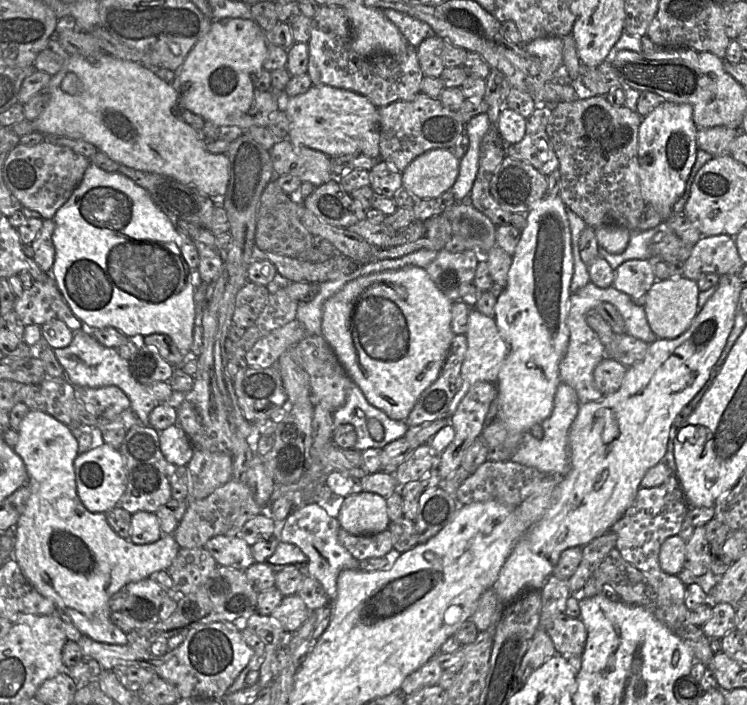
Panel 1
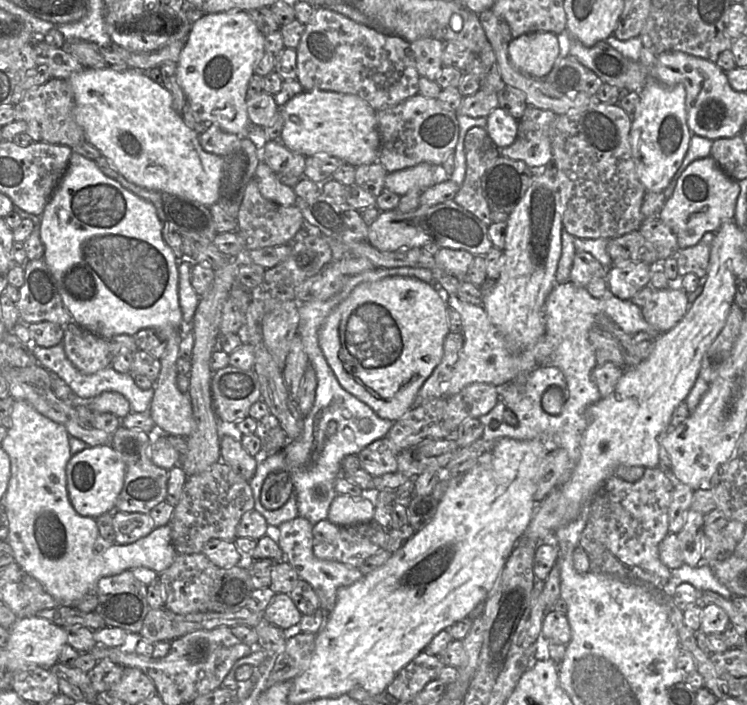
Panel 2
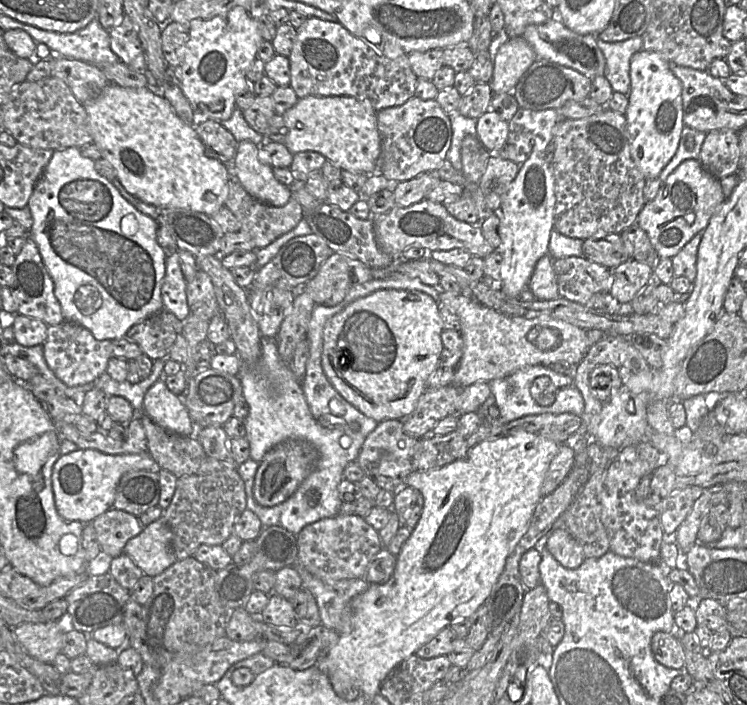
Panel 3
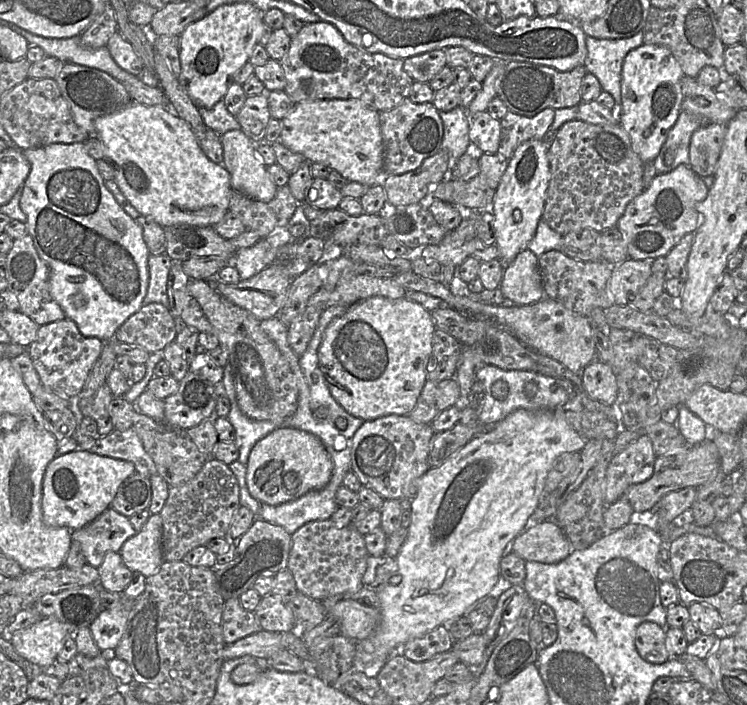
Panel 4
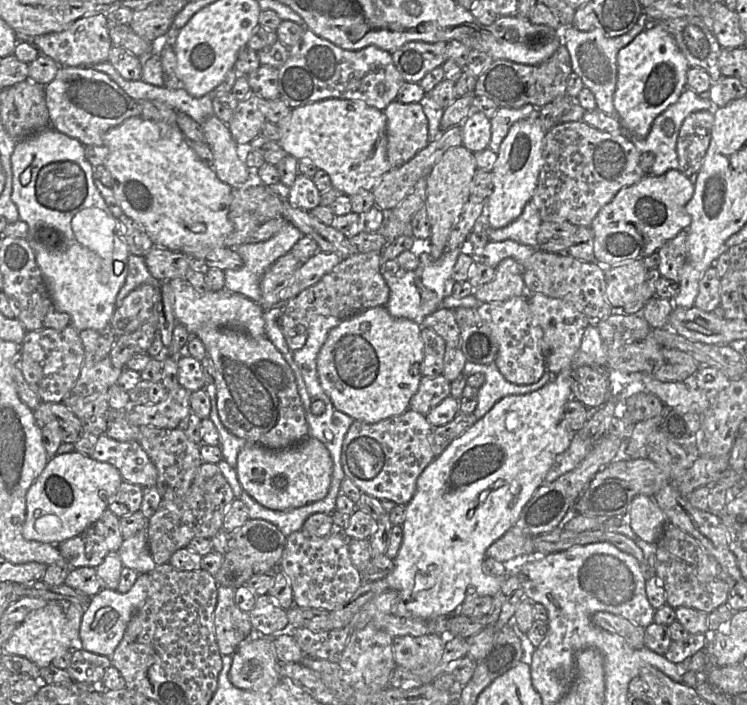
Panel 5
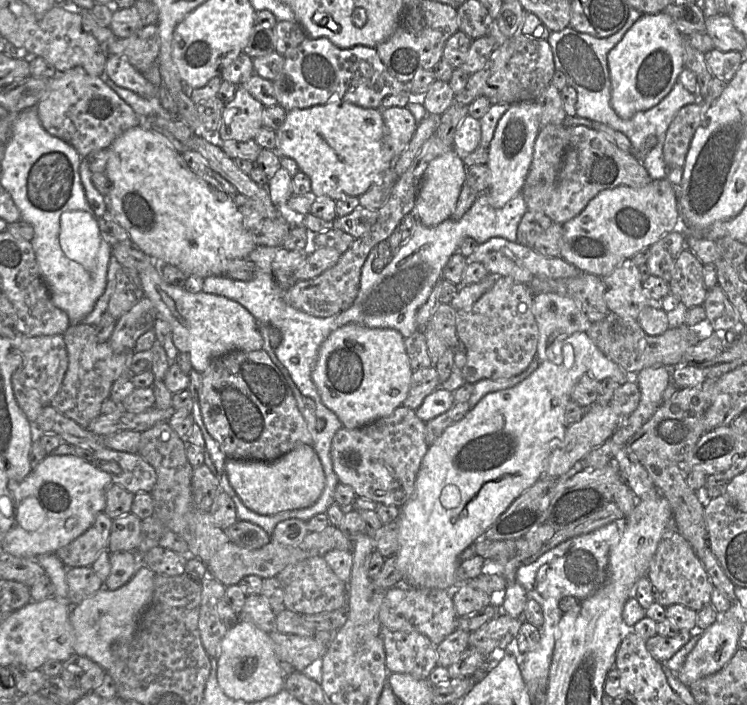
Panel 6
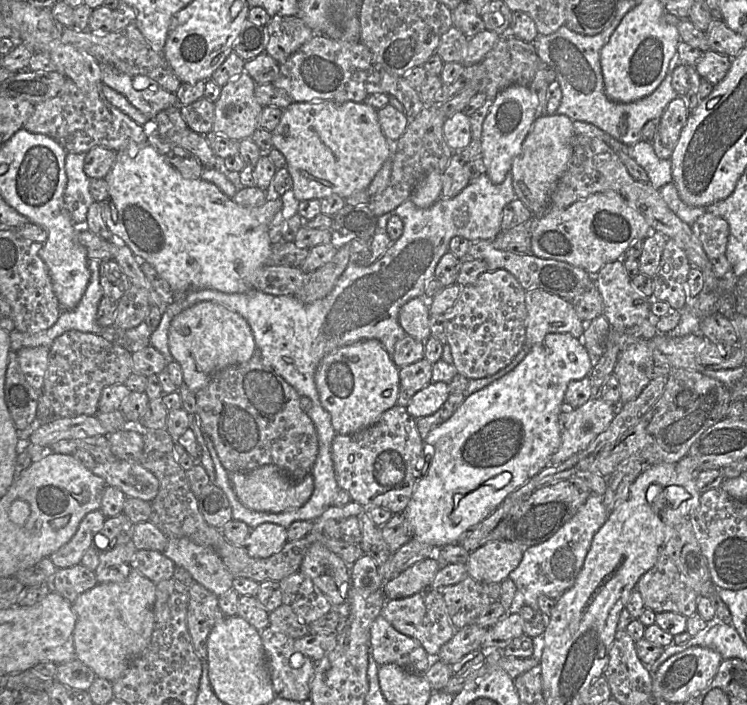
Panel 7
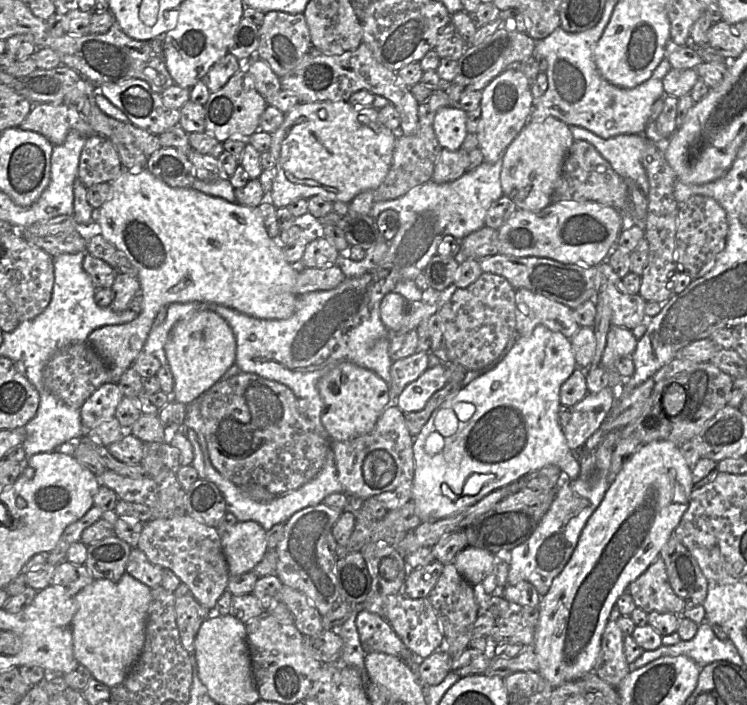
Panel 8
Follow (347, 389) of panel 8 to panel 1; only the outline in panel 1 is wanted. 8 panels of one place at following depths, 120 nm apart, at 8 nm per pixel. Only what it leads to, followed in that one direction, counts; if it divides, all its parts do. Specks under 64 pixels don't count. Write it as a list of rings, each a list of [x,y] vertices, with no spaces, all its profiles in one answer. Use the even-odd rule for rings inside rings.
[[[409,266],[399,270],[373,273],[351,280],[324,303],[321,335],[334,351],[347,375],[362,390],[368,402],[385,412],[389,418],[406,421],[419,396],[438,378],[449,352],[451,342],[455,336],[451,330],[451,306],[452,301],[436,287],[426,269]]]

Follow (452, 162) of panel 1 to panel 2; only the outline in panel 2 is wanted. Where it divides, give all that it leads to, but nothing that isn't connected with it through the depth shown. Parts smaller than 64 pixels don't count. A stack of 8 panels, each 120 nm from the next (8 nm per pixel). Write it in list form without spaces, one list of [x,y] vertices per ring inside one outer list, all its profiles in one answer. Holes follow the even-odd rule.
[[[420,163],[412,167],[388,173],[385,178],[385,189],[405,195],[410,191],[424,191],[436,183],[448,179],[442,166]]]

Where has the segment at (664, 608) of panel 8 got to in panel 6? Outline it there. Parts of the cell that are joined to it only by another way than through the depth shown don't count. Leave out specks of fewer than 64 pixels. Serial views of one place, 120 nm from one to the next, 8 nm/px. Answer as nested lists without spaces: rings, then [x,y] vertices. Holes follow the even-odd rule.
[[[675,528],[662,535],[646,577],[652,584],[655,602],[664,607],[679,604],[698,612],[710,605],[715,589],[692,546]]]

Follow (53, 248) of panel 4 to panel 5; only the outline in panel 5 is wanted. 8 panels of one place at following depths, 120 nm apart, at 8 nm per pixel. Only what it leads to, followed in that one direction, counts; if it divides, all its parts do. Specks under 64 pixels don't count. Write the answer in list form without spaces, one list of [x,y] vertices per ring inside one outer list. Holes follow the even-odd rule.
[[[50,126],[16,143],[11,166],[11,198],[19,212],[19,219],[28,225],[27,240],[55,307],[70,316],[71,324],[78,332],[85,329],[101,332],[110,325],[117,308],[116,297],[127,277],[130,253],[116,233],[117,218],[112,215],[94,184],[94,167],[86,158],[85,146]]]

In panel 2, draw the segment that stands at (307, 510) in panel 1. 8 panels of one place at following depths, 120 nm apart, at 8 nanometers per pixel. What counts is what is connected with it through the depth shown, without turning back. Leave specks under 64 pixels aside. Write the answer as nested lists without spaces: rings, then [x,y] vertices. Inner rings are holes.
[[[301,516],[282,523],[274,530],[277,541],[284,553],[284,561],[290,563],[297,571],[299,578],[308,582],[319,597],[320,609],[328,615],[333,610],[337,591],[342,586],[349,586],[360,580],[364,575],[359,568],[338,561],[323,560],[313,552],[314,525]]]

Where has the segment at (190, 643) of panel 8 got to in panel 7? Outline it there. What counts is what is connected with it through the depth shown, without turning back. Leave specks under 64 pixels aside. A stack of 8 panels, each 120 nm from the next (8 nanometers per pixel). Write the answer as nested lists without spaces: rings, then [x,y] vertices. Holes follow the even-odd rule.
[[[197,582],[189,586],[189,605],[187,610],[187,628],[200,661],[207,660],[207,640],[211,630],[225,615],[218,605],[219,597]]]

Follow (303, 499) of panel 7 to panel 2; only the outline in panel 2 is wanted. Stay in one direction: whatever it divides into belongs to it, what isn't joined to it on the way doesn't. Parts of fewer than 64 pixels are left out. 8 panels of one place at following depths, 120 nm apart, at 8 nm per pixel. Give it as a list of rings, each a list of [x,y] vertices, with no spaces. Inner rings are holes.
[[[288,471],[273,472],[265,479],[260,500],[268,510],[283,507],[294,493],[294,484]]]

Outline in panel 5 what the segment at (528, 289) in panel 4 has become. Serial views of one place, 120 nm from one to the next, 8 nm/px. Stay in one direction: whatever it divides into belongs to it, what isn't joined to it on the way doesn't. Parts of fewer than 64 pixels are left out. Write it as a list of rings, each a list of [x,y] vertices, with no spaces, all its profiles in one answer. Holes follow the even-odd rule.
[[[512,258],[504,259],[495,268],[493,280],[475,288],[472,295],[483,303],[527,295],[522,266]]]

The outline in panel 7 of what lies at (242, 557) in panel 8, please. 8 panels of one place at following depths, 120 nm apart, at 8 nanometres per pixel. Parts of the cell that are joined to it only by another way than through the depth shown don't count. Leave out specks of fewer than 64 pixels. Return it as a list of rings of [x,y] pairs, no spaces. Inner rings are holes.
[[[263,523],[251,529],[244,547],[253,558],[268,558],[280,552],[287,542],[287,528],[274,523]]]

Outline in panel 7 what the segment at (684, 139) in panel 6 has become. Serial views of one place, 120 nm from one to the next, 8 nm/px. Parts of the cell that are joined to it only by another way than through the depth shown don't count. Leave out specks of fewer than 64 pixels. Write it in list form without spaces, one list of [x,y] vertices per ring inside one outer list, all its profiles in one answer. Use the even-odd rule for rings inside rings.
[[[677,97],[668,104],[652,141],[659,158],[670,160],[689,115],[688,102],[684,97]]]

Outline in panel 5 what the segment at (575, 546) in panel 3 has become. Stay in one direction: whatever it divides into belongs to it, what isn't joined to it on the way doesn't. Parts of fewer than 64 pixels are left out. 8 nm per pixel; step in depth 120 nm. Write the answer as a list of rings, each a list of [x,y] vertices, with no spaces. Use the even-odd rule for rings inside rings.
[[[509,530],[503,537],[492,543],[486,556],[499,562],[506,562],[534,551],[533,537],[525,534],[514,534]]]

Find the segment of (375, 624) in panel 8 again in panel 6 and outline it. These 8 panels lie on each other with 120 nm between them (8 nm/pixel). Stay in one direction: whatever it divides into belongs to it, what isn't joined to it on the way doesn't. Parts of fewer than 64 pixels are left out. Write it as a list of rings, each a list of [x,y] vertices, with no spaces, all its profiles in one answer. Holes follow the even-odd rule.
[[[381,628],[386,666],[390,673],[404,673],[428,679],[437,664],[437,646],[416,632],[401,632]]]

